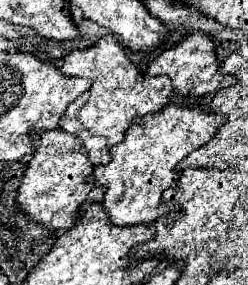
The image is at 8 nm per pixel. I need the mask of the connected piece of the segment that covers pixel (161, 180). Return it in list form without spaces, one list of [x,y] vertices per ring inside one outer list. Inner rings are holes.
[[[168,105],[148,119],[132,123],[132,127],[128,127],[124,135],[124,141],[110,149],[110,163],[94,169],[96,185],[106,189],[102,209],[106,211],[108,221],[118,227],[150,227],[158,217],[166,215],[168,207],[162,207],[160,199],[164,189],[174,185],[178,179],[176,165],[188,153],[208,143],[222,121],[222,115],[180,105]]]

